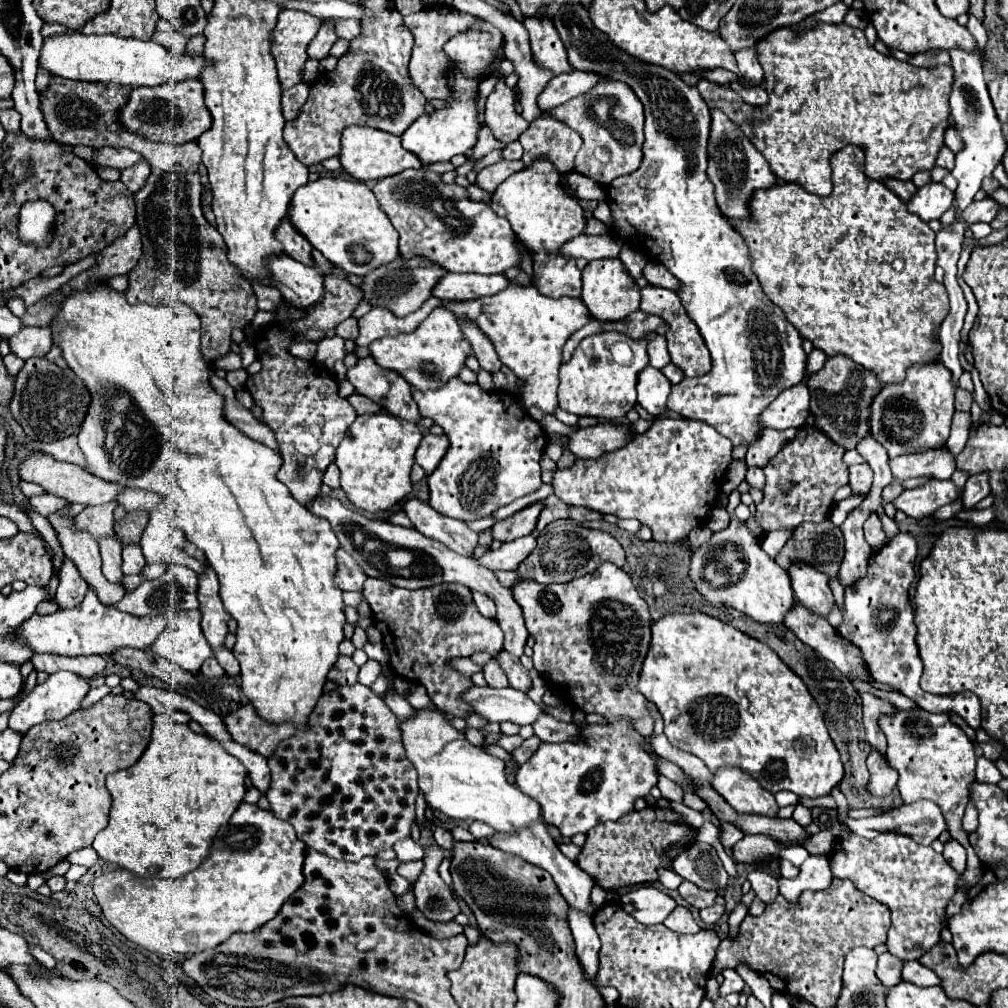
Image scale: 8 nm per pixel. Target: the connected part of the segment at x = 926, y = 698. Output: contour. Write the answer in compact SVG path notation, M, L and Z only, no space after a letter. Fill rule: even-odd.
M908 533L896 535L882 551L872 553L868 575L856 581L856 585L850 585L844 593L846 611L844 611L844 623L838 627L838 633L850 643L854 643L856 647L860 647L874 681L900 691L902 695L910 697L916 705L920 705L922 709L928 709L930 713L942 713L942 711L956 713L974 731L978 731L982 723L982 713L980 713L980 703L976 695L972 693L934 695L920 687L923 662L920 661L918 645L914 641L916 625L914 625L914 611L908 599L908 587L916 577L914 559L916 559L916 541ZM882 613L884 613L884 621L890 621L892 617L888 625L882 625Z

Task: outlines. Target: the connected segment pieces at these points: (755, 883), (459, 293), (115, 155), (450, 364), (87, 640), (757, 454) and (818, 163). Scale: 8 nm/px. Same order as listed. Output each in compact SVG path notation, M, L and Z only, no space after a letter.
M750 871L748 881L752 883L752 889L754 889L756 897L760 897L766 905L770 905L778 897L778 879L774 875L760 873L760 871Z
M448 273L442 281L434 287L434 297L448 299L448 301L468 301L480 297L492 297L512 285L504 273L496 275L480 275L480 273Z
M102 147L96 149L96 155L92 159L96 165L104 167L116 167L118 171L134 167L136 163L144 161L144 157L132 149L114 149L114 147Z
M436 307L412 333L382 337L370 343L370 355L380 367L396 371L420 391L438 389L448 377L456 377L470 353L472 349L456 323L456 315L446 307Z
M88 589L88 595L85 595L84 601L76 609L68 611L58 609L52 615L34 613L30 619L26 619L20 625L16 637L24 641L32 649L32 653L52 653L68 657L110 655L120 647L136 647L136 649L150 647L172 615L174 613L170 611L160 617L134 617L130 613L118 611L116 607L104 607L98 601L98 597L92 593L92 589Z
M764 429L760 433L760 437L750 445L750 449L746 453L746 463L764 467L788 441L794 439L796 431L798 429L784 429L784 431Z
M814 23L814 27L800 31L792 25L778 27L766 37L758 39L754 49L766 73L764 85L770 97L766 105L748 105L730 87L712 83L708 79L700 79L696 89L710 109L724 111L740 127L740 131L764 155L778 179L796 181L810 193L828 195L828 191L832 191L830 155L850 143L864 149L868 177L876 181L882 181L884 177L896 177L904 181L912 179L916 171L934 167L936 153L944 143L944 131L950 123L948 95L954 79L950 65L914 67L908 61L882 55L872 45L868 45L864 31L846 23Z

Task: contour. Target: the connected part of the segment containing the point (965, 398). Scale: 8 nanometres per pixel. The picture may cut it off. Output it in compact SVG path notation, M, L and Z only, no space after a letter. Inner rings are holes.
M958 387L958 391L956 391L956 411L970 411L970 405L972 405L972 393Z

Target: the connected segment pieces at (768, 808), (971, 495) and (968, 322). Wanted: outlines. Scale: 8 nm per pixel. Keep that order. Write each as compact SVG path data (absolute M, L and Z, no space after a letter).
M724 767L718 769L712 787L738 811L738 813L752 813L764 817L778 817L778 803L772 793L768 793L756 779L748 777L742 769Z
M978 473L966 481L966 487L962 493L962 503L966 509L972 509L978 501L982 501L988 495L990 495L990 475Z
M957 276L957 279L959 285L962 287L962 290L965 294L965 299L968 303L968 311L966 313L964 325L960 333L962 341L966 342L968 340L969 332L974 325L979 307L970 287L964 282L962 278Z

